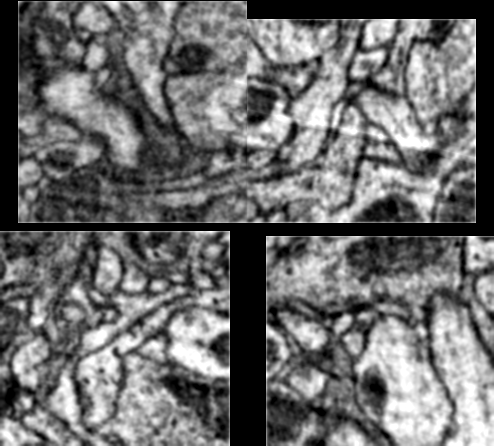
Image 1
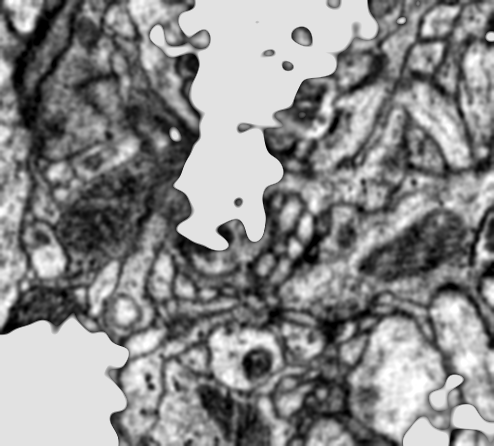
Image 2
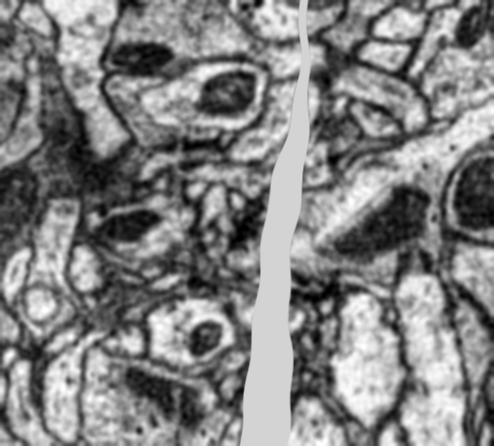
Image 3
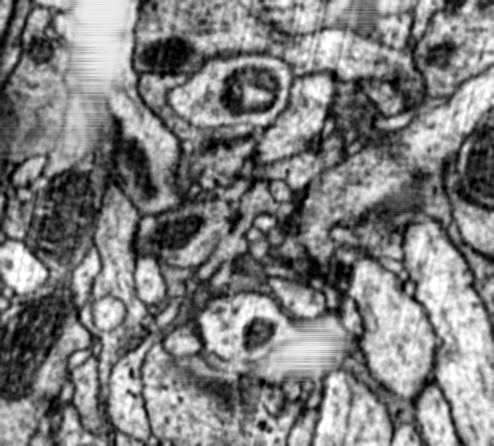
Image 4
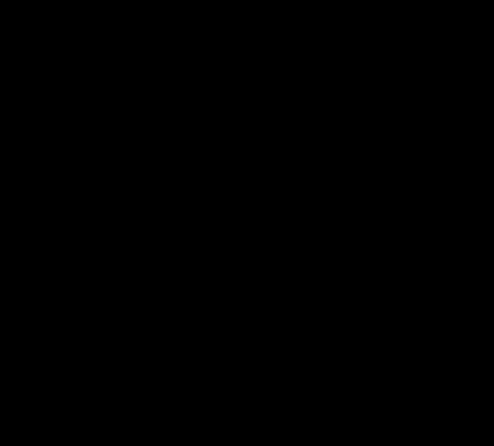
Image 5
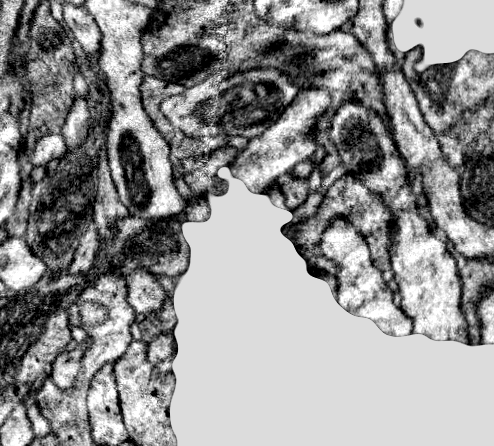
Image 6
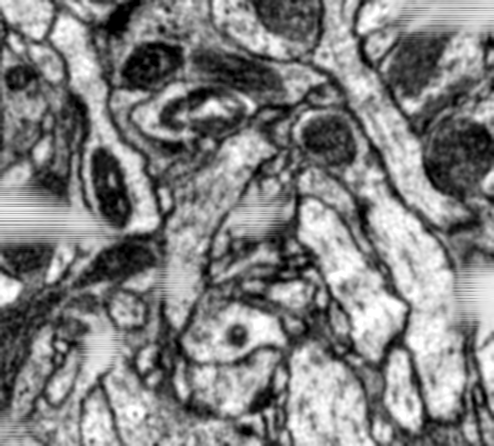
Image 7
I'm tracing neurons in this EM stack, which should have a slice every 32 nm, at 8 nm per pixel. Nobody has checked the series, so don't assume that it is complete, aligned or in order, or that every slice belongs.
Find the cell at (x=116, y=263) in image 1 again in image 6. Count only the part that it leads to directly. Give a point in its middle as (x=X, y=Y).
(x=145, y=295)

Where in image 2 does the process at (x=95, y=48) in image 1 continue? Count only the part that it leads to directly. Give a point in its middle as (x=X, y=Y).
(x=120, y=64)

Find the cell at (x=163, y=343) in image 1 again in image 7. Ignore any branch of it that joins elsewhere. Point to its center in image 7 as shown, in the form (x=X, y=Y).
(x=147, y=360)

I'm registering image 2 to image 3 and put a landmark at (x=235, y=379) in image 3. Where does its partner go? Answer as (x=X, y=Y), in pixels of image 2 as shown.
(x=289, y=402)

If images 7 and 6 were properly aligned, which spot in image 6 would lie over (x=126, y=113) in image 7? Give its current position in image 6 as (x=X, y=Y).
(x=154, y=103)

